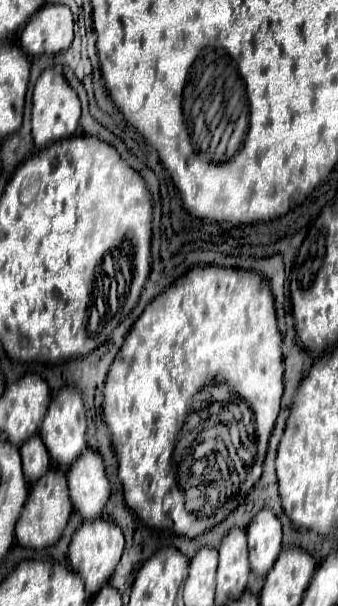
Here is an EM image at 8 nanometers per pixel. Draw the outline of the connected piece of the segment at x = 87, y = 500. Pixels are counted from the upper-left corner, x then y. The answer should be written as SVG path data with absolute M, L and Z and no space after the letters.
M86 448L68 470L68 488L72 504L82 518L96 518L96 514L102 514L110 498L110 482L106 478L102 454Z

